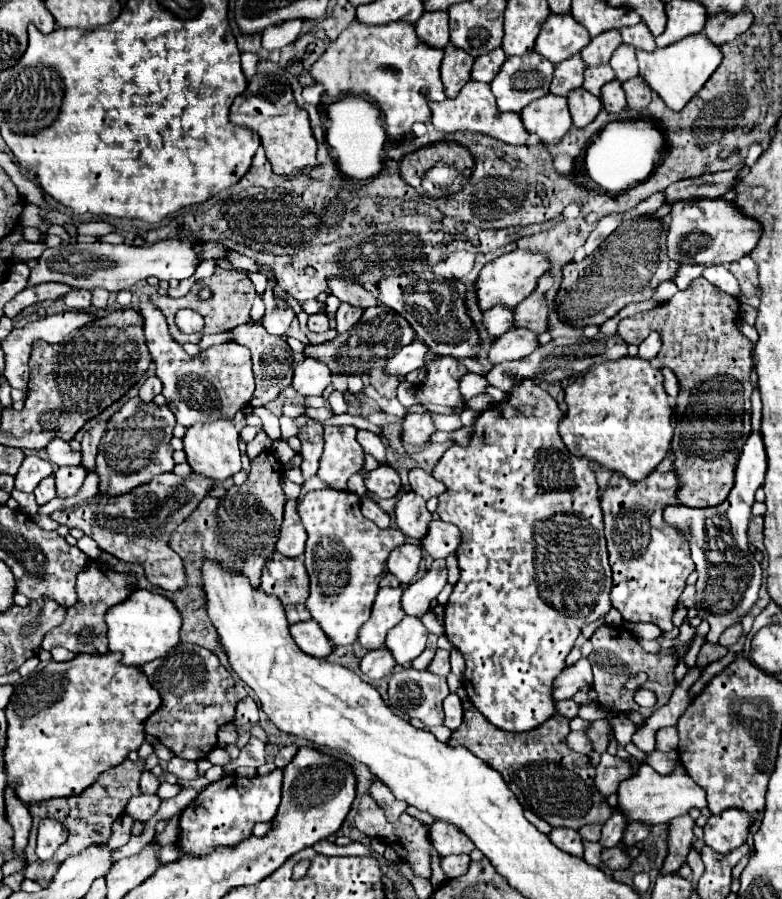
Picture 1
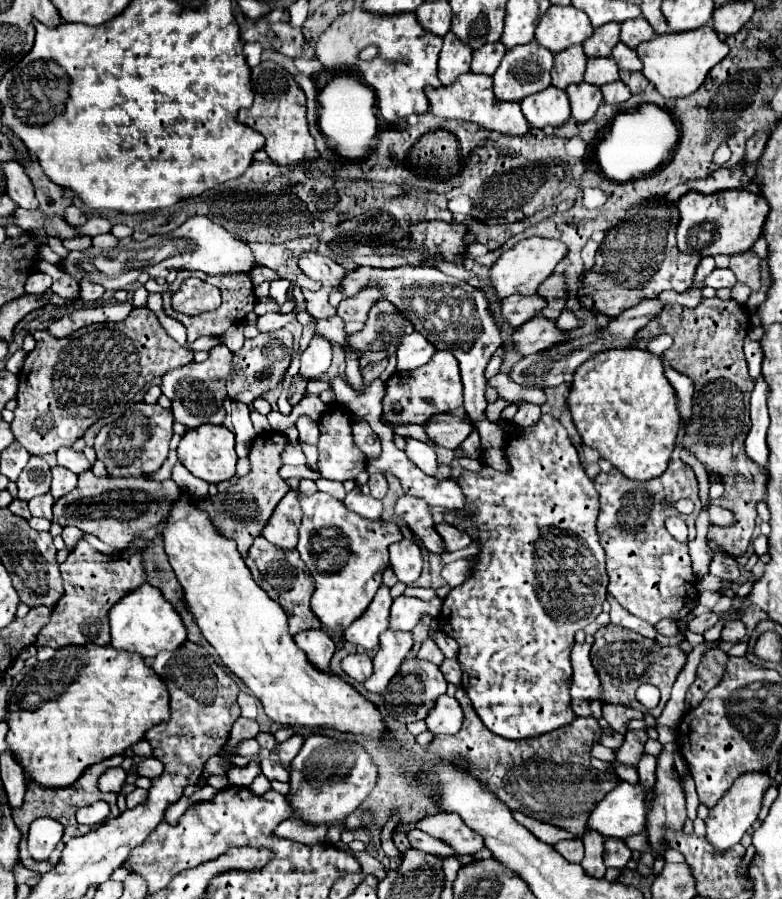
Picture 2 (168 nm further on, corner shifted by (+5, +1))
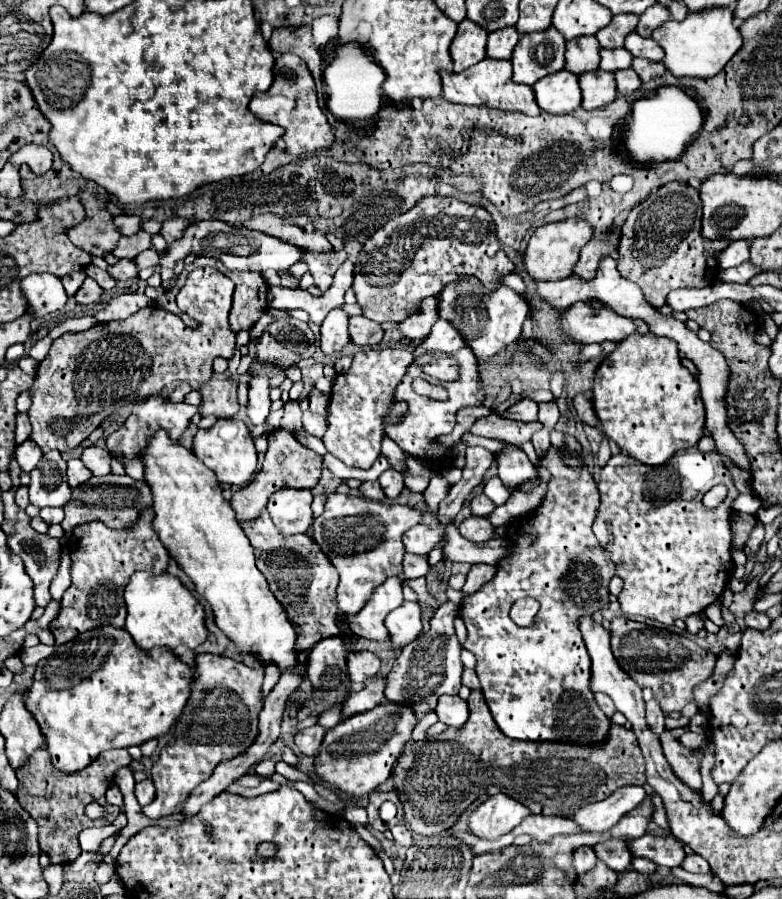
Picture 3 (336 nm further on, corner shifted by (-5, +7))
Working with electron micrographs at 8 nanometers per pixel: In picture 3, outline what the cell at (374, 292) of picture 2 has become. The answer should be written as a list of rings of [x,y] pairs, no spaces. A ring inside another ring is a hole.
[[[434,195],[424,197],[406,215],[388,221],[366,241],[356,261],[352,289],[364,317],[376,323],[398,323],[414,313],[418,301],[440,293],[444,285],[462,275],[476,275],[484,285],[496,289],[500,277],[512,273],[512,269],[514,265],[500,249],[488,211],[454,197]]]

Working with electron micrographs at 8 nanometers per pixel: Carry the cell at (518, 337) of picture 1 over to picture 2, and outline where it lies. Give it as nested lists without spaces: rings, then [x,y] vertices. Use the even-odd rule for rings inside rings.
[[[532,317],[514,333],[516,349],[522,355],[534,355],[556,347],[558,343],[568,343],[568,335],[556,327],[556,321],[544,317]]]

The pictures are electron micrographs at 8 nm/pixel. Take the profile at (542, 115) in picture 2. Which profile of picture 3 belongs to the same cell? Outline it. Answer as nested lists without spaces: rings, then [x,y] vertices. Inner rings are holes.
[[[554,73],[538,85],[534,85],[538,107],[552,115],[572,113],[582,103],[582,93],[578,87],[578,75],[574,73]]]

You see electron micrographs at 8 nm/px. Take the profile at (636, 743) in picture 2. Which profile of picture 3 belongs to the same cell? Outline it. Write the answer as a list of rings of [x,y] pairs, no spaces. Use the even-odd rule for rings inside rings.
[[[648,701],[646,703],[646,723],[648,723],[648,729],[652,729],[652,733],[656,735],[662,735],[664,733],[664,713],[658,705],[658,701]]]

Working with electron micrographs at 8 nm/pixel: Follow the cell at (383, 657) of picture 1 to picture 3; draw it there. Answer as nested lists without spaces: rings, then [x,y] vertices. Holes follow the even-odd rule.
[[[354,651],[348,655],[348,673],[352,681],[366,681],[380,669],[380,659],[372,651]]]

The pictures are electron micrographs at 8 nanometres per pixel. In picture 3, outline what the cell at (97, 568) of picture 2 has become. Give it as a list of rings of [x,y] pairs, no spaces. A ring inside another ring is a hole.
[[[148,509],[138,517],[138,525],[134,529],[110,529],[100,521],[78,525],[72,531],[68,541],[68,551],[72,557],[72,585],[66,589],[62,597],[60,615],[50,623],[50,631],[56,639],[56,645],[62,645],[76,635],[102,627],[112,625],[122,629],[126,617],[124,605],[124,589],[134,571],[148,571],[154,575],[162,575],[168,569],[170,553],[164,543],[158,539],[158,533],[152,529],[154,513]]]

